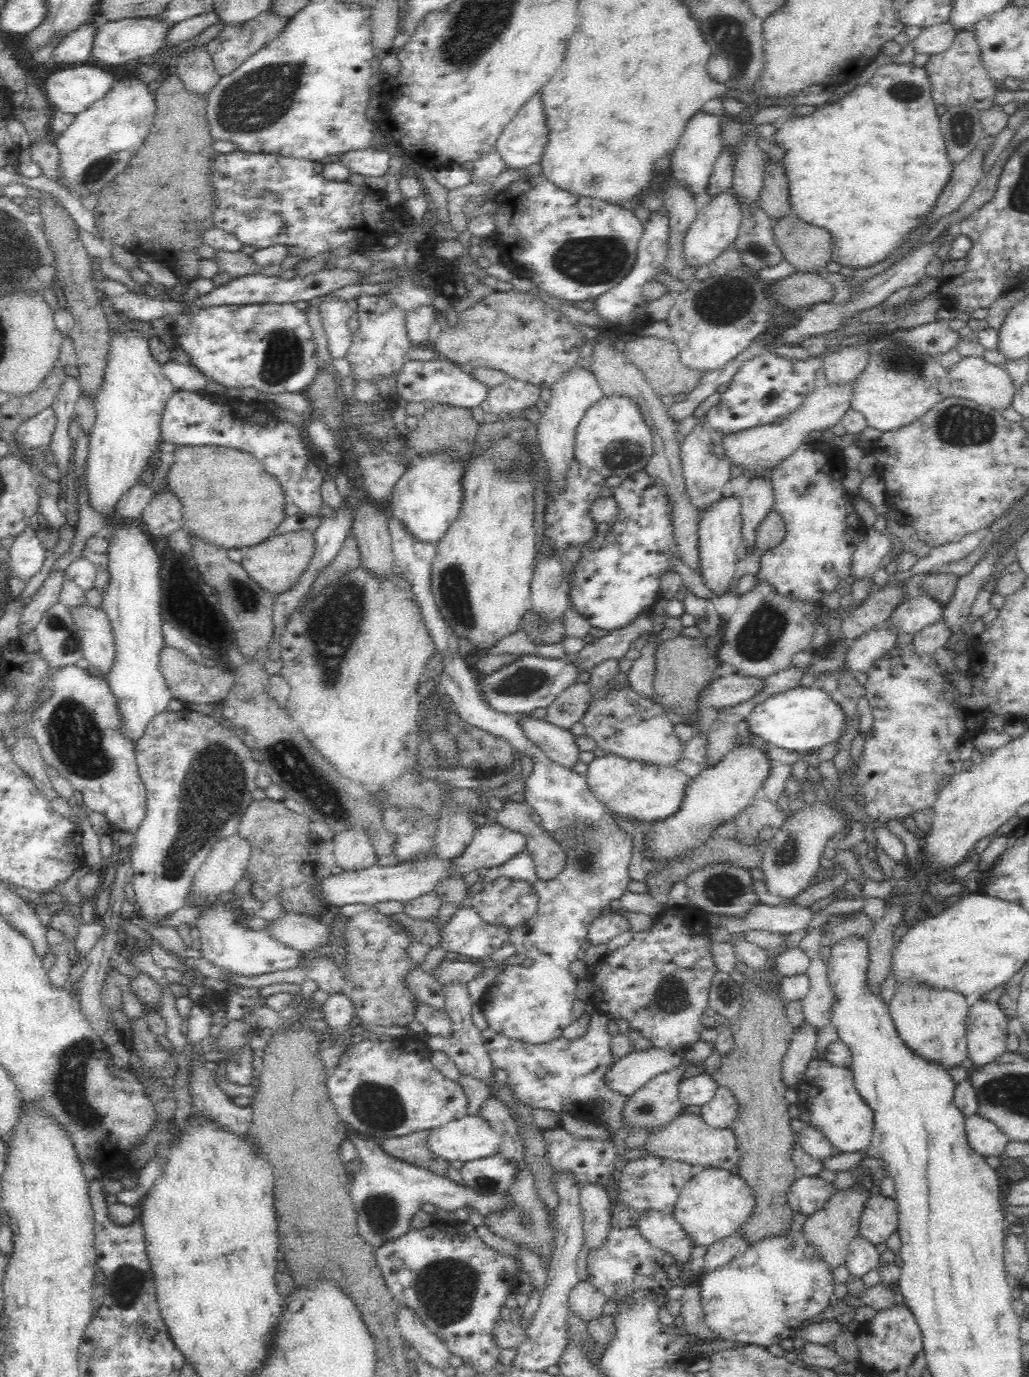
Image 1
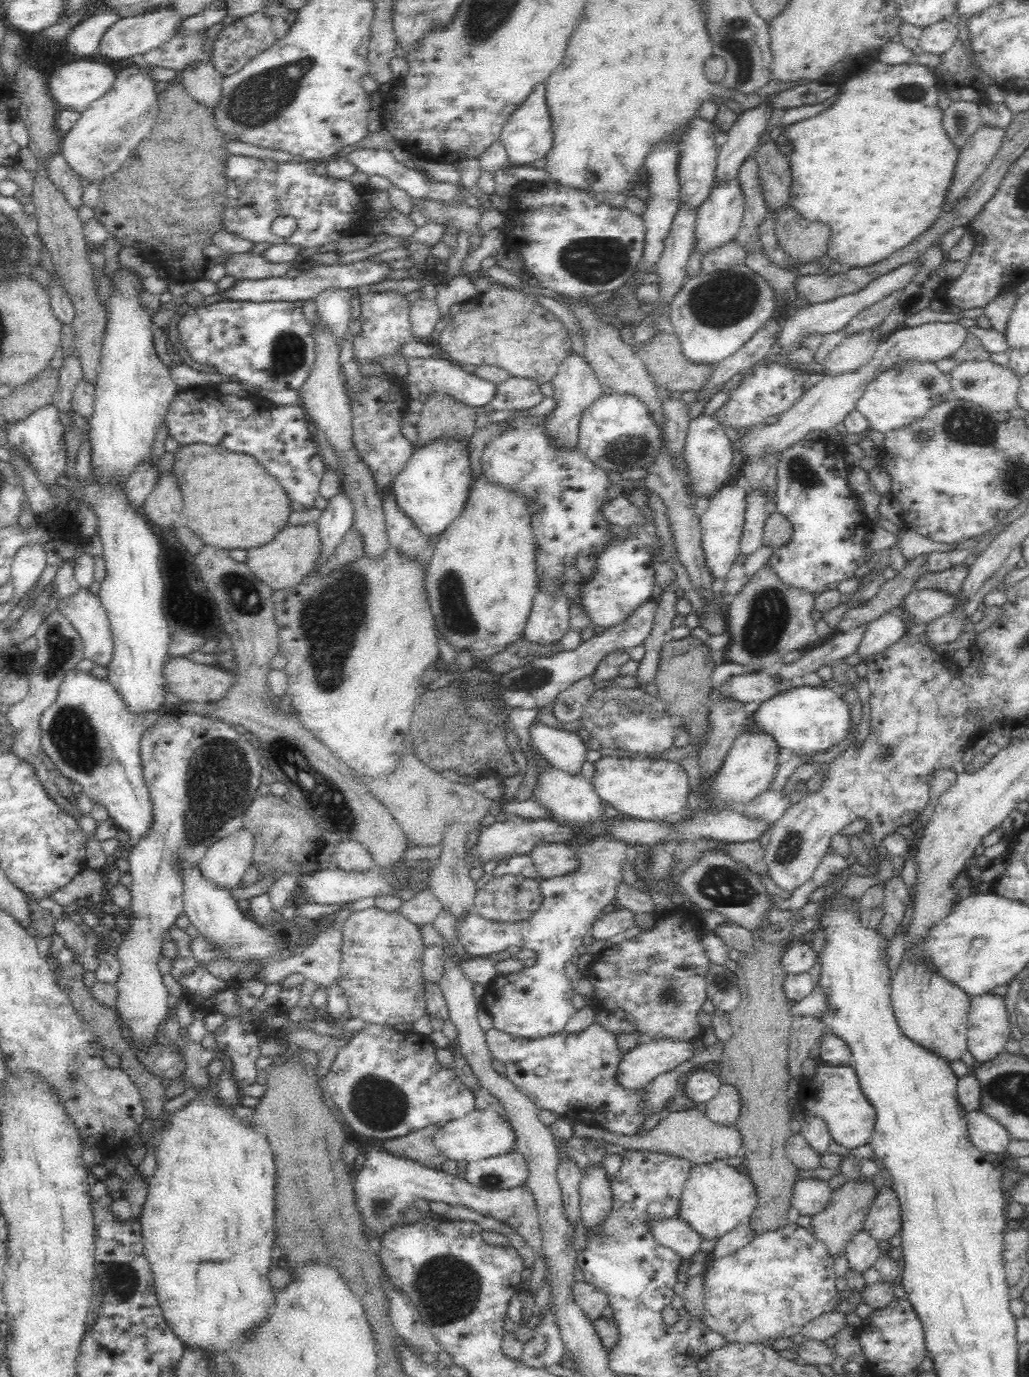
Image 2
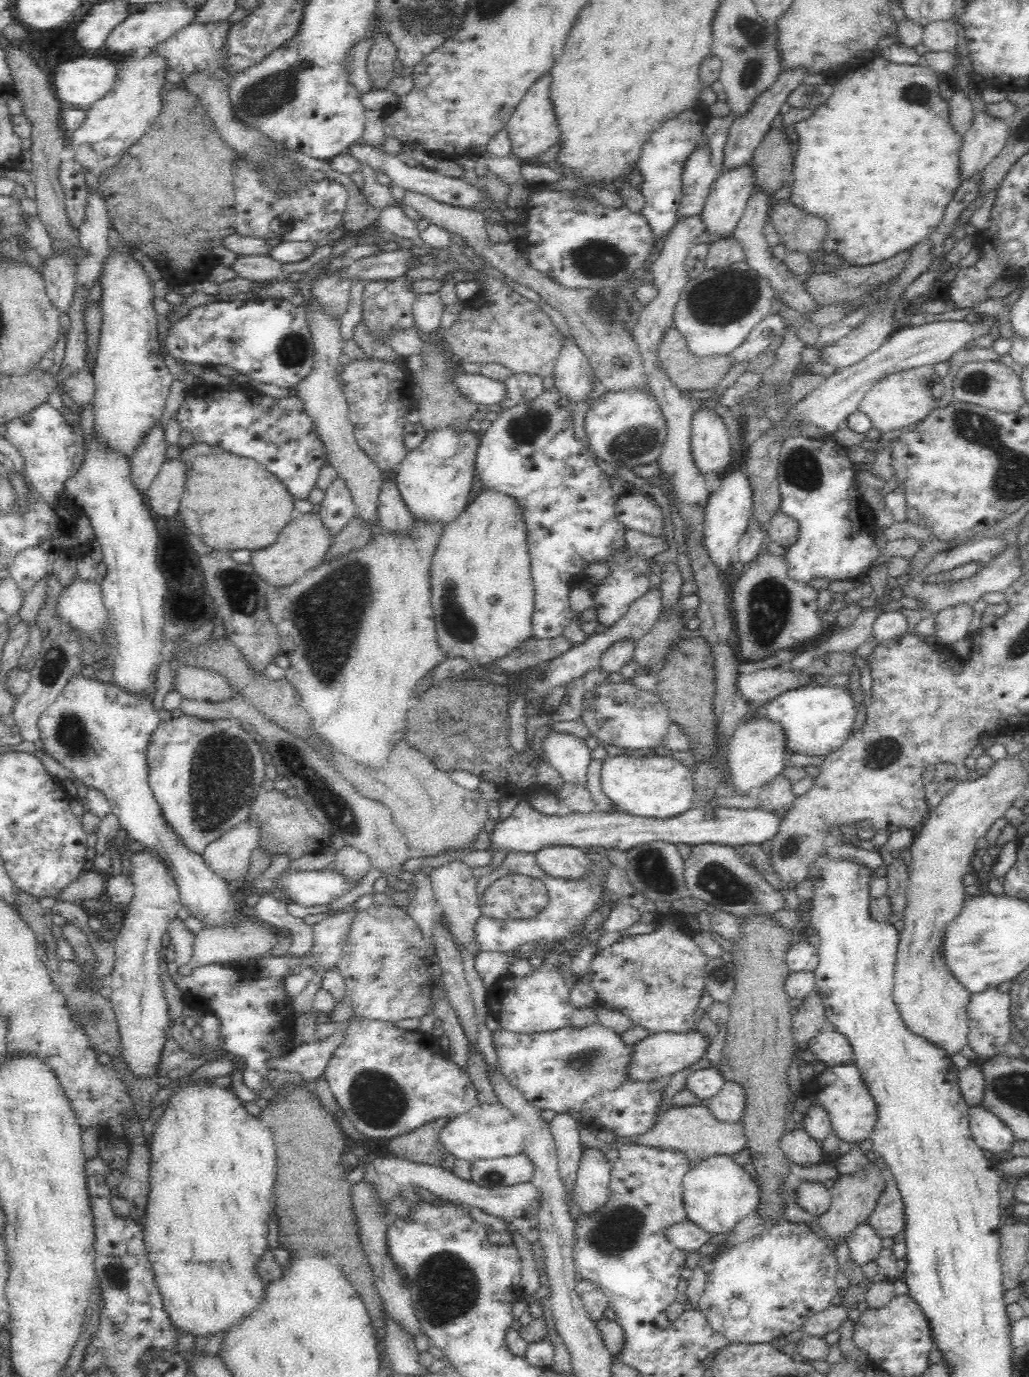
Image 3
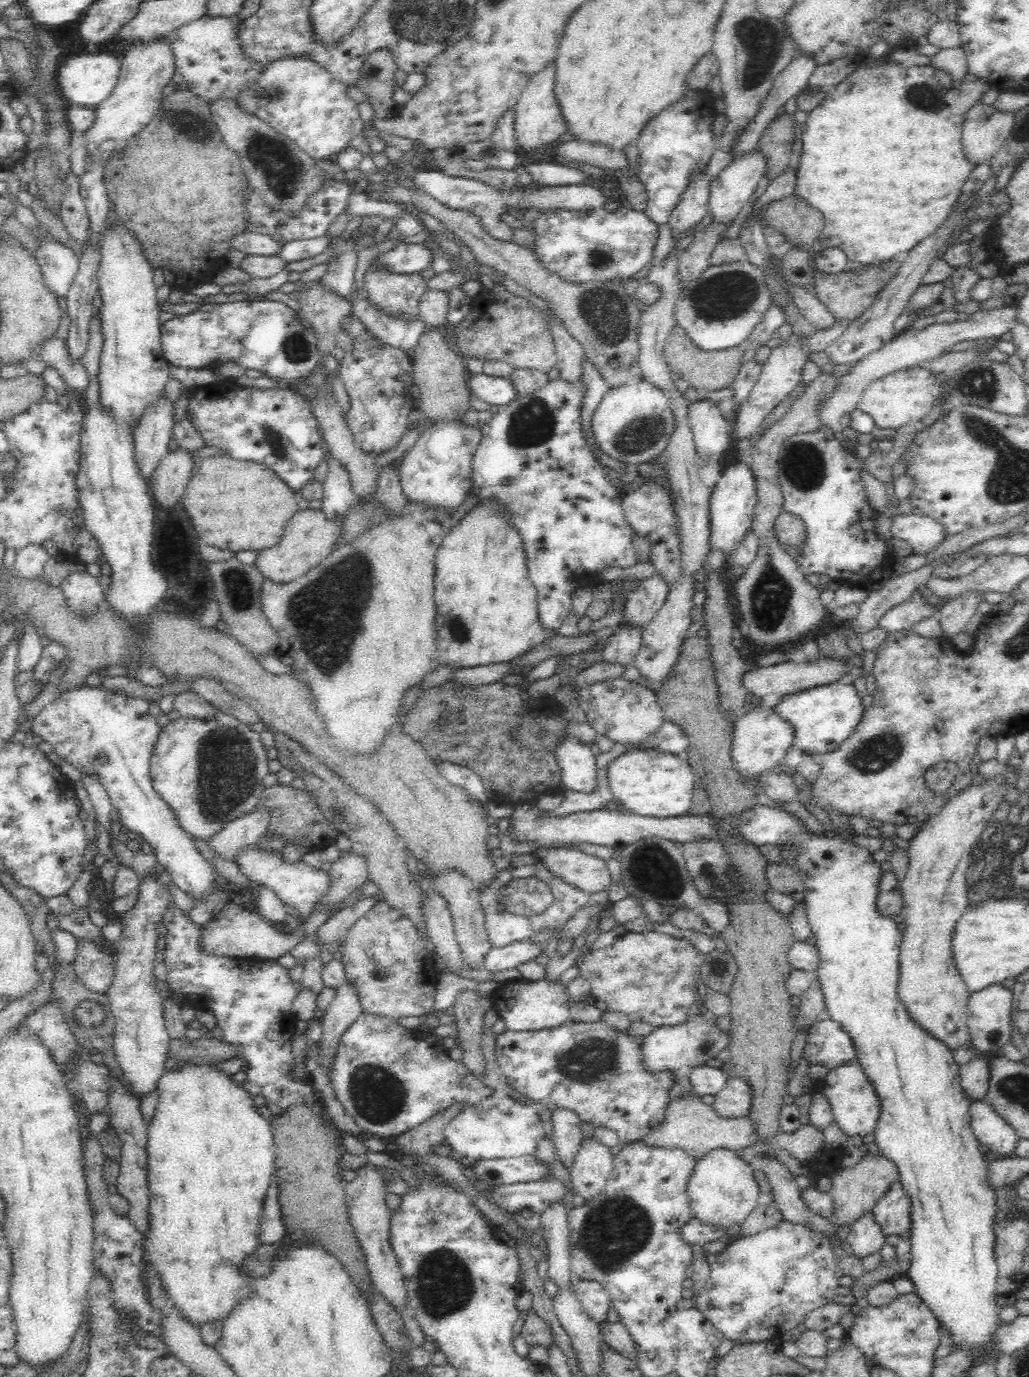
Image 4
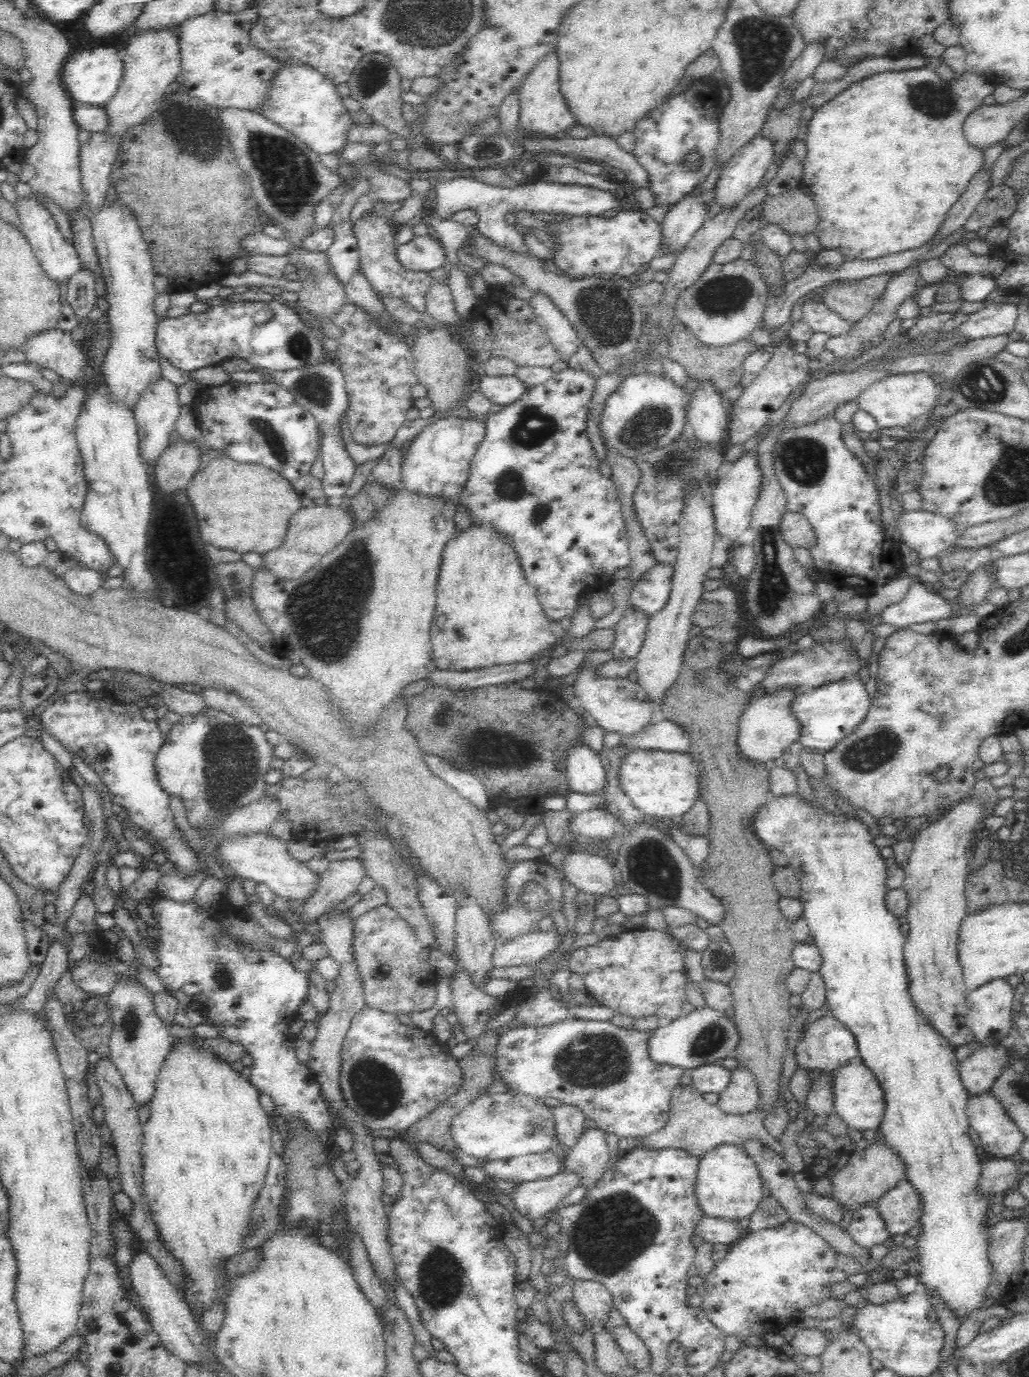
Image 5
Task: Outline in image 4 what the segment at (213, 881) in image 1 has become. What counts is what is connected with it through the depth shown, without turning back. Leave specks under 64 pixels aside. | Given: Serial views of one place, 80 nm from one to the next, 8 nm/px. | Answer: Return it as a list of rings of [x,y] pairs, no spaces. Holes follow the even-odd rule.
[[[256,805],[251,811],[232,817],[209,839],[212,850],[233,862],[233,852],[244,845],[258,842],[268,831],[272,813],[268,807]]]

